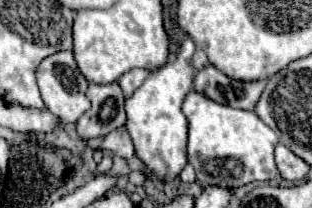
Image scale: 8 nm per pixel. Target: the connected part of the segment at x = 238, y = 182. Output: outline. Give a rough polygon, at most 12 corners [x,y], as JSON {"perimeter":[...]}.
{"perimeter":[[193,89],[187,159],[201,187],[277,175],[279,137]]}

